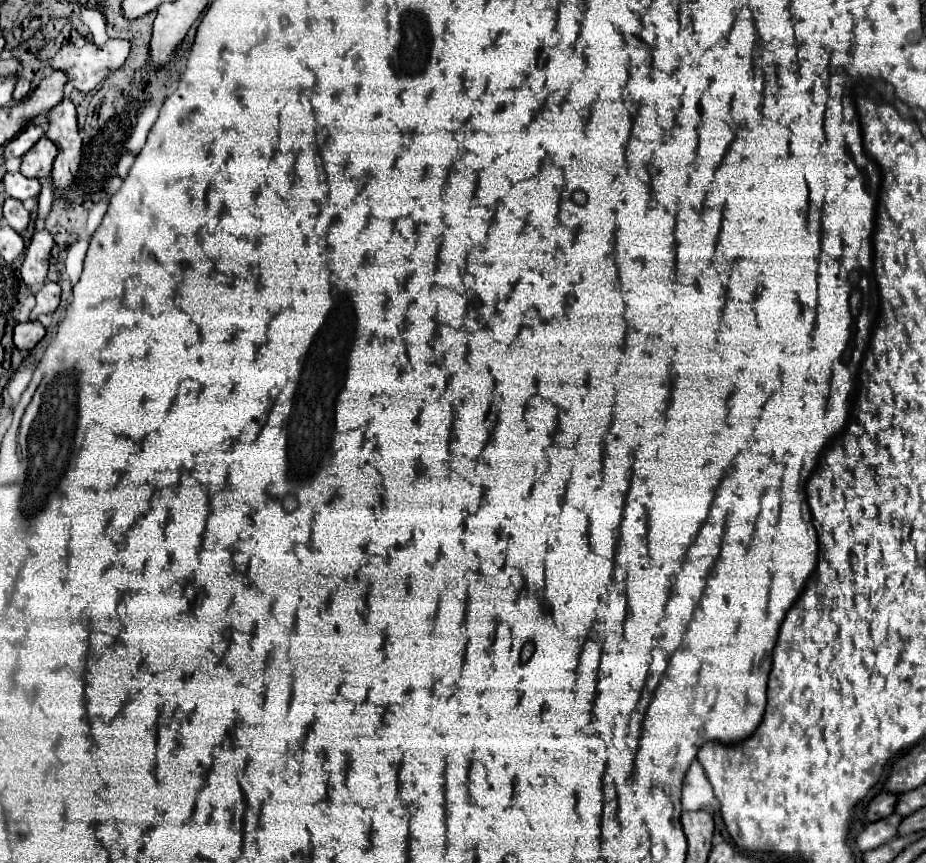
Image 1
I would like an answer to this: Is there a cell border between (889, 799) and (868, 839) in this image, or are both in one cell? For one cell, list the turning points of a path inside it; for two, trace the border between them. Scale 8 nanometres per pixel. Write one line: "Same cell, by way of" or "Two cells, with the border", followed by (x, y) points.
Two cells, with the border (869, 823), (879, 821), (880, 819), (885, 819), (886, 817), (893, 815), (894, 813)

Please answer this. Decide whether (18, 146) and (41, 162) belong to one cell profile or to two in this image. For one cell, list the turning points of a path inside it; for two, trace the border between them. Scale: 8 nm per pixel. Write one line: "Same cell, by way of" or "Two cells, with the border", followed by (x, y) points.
Two cells, with the border (22, 158), (45, 136)

